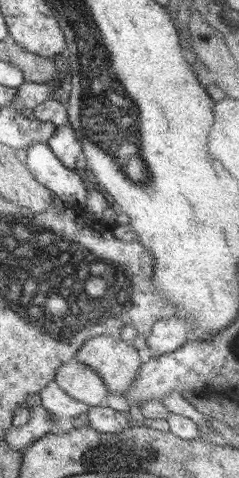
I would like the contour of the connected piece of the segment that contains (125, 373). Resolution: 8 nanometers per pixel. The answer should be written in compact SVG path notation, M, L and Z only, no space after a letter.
M106 335L86 340L75 357L100 375L110 393L126 393L142 364L138 349L132 344Z

